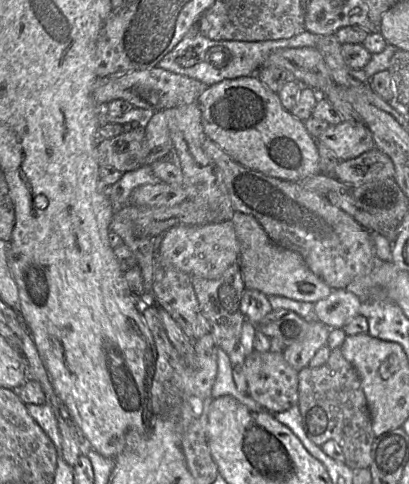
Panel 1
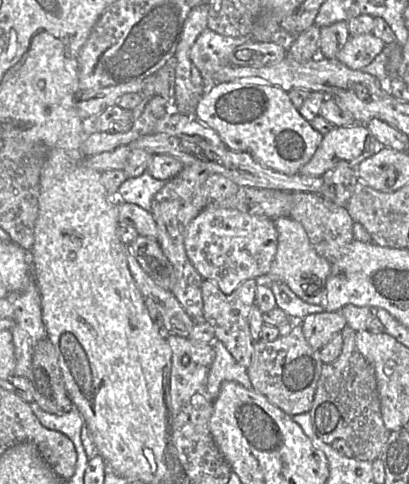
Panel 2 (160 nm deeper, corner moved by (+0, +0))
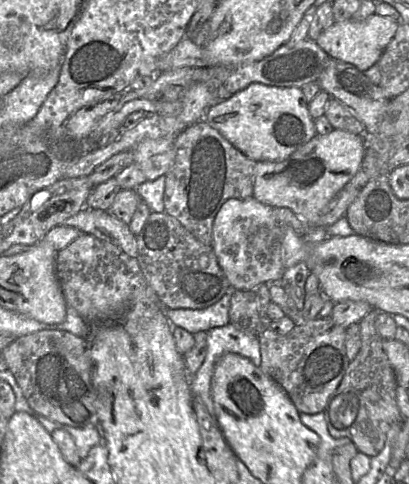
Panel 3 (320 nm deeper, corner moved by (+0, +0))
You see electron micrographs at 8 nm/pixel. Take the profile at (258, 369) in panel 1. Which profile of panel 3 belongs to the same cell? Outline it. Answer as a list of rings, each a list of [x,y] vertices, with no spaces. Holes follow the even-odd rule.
[[[325,317],[300,323],[286,335],[279,335],[269,328],[259,335],[260,369],[284,389],[299,413],[309,415],[322,413],[339,386],[351,361],[345,348],[346,329],[347,327],[336,324],[331,317]]]

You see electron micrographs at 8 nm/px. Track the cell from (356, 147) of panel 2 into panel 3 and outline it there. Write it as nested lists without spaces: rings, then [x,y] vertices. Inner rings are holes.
[[[333,129],[325,135],[317,134],[283,161],[256,162],[253,198],[270,207],[288,208],[302,221],[313,223],[322,210],[358,172],[366,153],[366,145],[362,136]]]

